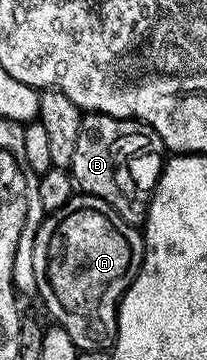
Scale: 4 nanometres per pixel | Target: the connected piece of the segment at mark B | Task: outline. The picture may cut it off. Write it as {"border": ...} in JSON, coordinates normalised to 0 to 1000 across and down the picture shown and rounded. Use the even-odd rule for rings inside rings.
{"border":[[[411,317],[391,328],[382,394],[343,458],[357,514],[406,542],[473,544],[647,628],[696,625],[720,553],[758,525],[758,497],[797,461],[802,406],[720,344],[676,333],[580,333],[551,322]]]}

